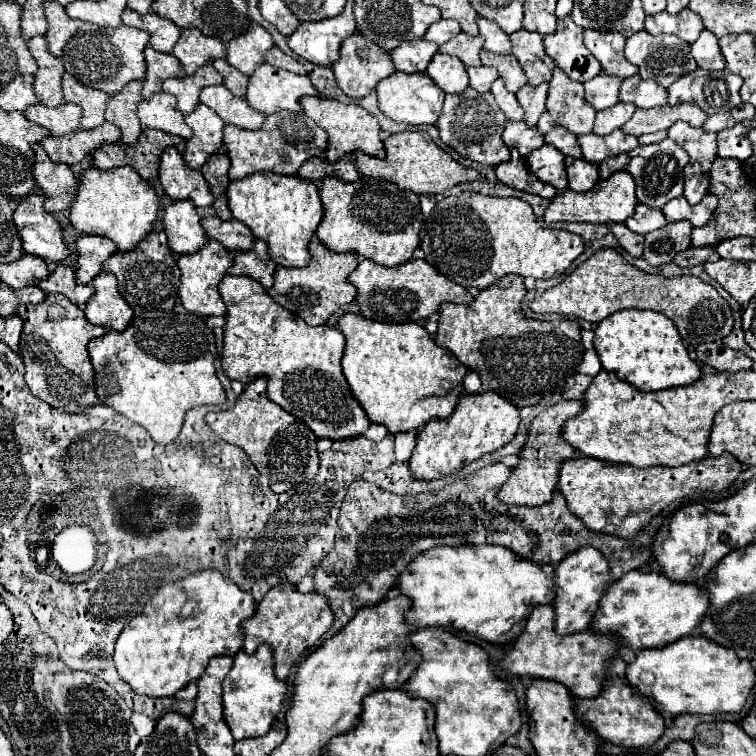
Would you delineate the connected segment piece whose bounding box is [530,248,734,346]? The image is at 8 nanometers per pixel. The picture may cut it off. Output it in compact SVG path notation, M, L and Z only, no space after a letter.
M598 250L592 258L580 264L566 280L546 290L542 296L530 302L534 312L554 312L566 318L582 318L588 322L602 322L606 316L626 310L654 310L668 316L678 328L682 340L688 344L704 344L708 340L722 340L732 332L734 318L728 302L718 294L714 286L698 276L666 278L660 274L646 274L632 266L616 250Z

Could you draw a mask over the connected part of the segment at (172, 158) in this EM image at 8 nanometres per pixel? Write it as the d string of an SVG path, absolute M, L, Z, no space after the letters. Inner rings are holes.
M166 148L166 152L162 154L160 180L172 200L192 200L198 208L212 206L216 200L202 172L188 168L176 148Z

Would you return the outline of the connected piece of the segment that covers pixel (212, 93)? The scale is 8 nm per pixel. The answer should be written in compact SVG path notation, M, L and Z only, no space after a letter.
M206 86L200 94L200 102L210 106L226 124L256 130L262 128L266 116L262 112L256 112L250 108L250 104L244 98L232 96L228 88L224 86Z

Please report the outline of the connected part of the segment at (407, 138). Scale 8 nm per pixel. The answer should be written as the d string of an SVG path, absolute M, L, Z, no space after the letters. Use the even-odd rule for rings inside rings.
M398 132L392 134L384 140L386 148L386 158L374 158L364 152L354 154L356 168L362 176L368 178L378 178L378 180L388 180L394 182L402 190L412 190L416 194L440 194L450 190L452 186L474 182L480 178L480 174L472 168L466 168L458 164L448 152L444 152L440 146L434 144L434 140L426 132Z

